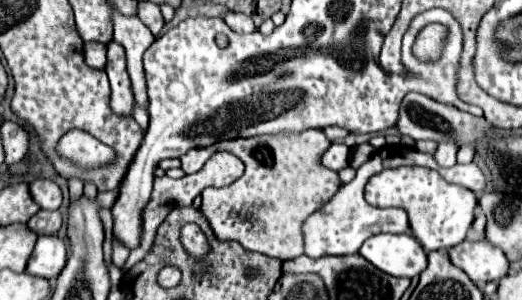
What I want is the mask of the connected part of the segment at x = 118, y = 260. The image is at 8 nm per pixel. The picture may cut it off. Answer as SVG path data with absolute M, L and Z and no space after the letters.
M117 237L111 239L111 249L113 249L113 263L115 263L117 267L121 267L123 261L129 257L129 249L127 249L125 245L121 245Z

